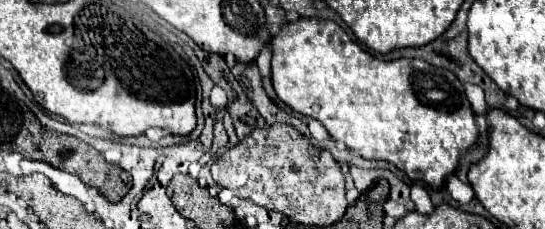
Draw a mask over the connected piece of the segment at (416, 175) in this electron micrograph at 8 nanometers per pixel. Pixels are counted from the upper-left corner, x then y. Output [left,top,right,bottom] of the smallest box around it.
[271,18,479,190]

